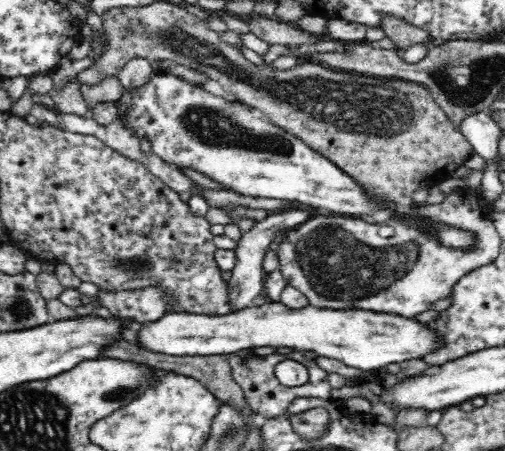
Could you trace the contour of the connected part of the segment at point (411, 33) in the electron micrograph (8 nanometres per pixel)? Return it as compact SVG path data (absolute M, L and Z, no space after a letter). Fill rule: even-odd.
M385 18L381 22L381 29L385 31L387 38L393 43L395 51L400 53L407 51L415 45L427 45L430 47L433 42L430 42L430 37L427 32L407 24L399 18Z

